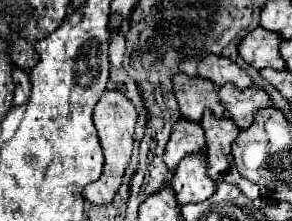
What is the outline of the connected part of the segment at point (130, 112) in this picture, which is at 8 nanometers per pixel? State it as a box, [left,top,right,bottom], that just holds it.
[82,89,136,205]

